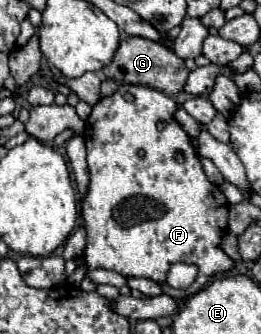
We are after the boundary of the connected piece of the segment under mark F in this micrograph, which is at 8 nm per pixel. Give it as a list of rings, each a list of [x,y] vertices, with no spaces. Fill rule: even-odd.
[[[121,84],[115,94],[101,98],[85,124],[87,164],[89,164],[89,188],[81,204],[81,216],[87,232],[87,246],[83,252],[85,266],[89,270],[105,268],[123,276],[143,276],[159,282],[161,290],[177,300],[185,300],[199,292],[207,282],[221,272],[229,272],[235,262],[221,250],[221,238],[227,234],[229,202],[205,176],[199,156],[185,134],[185,130],[173,120],[177,104],[161,90],[137,84]],[[143,150],[143,158],[139,156]],[[183,152],[185,160],[177,162],[175,154]],[[175,262],[195,264],[199,274],[187,290],[175,290],[167,284],[165,274]]]

